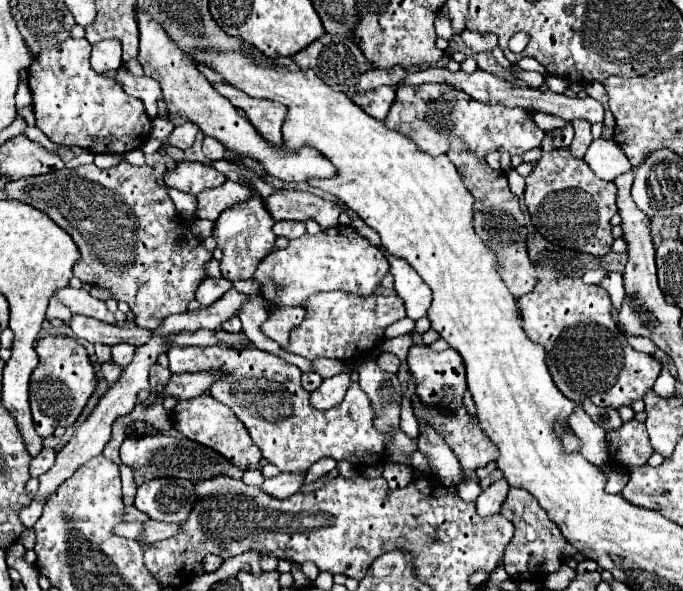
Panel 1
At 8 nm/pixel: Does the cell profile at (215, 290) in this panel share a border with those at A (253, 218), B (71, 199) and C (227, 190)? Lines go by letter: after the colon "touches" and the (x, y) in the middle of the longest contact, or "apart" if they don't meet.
A: touches (227, 278)
B: touches (198, 286)
C: apart

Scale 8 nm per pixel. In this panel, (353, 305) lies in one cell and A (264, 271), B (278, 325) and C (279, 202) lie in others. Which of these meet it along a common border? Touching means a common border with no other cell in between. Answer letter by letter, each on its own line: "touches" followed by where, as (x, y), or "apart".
A: touches (338, 290)
B: touches (295, 326)
C: apart

